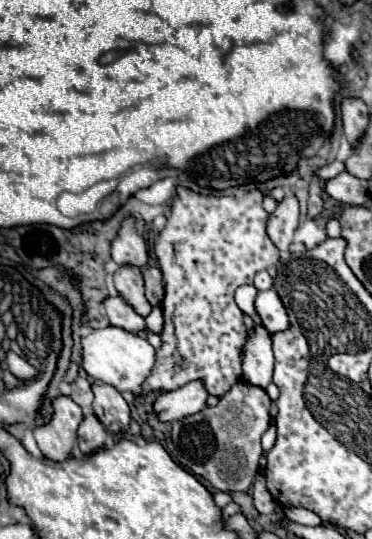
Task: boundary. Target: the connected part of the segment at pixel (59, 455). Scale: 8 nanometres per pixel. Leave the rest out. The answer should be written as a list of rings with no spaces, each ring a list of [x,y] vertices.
[[[70,397],[54,399],[54,417],[48,425],[34,429],[34,437],[42,455],[50,461],[66,461],[72,457],[78,441],[78,425],[82,423],[82,409]]]

